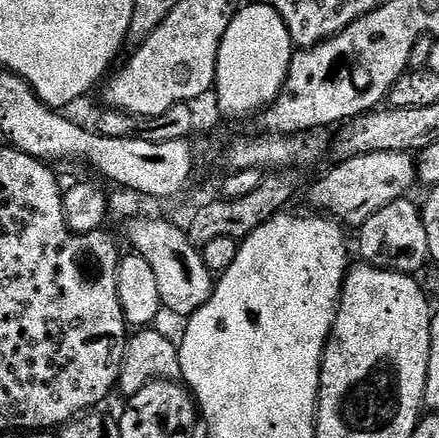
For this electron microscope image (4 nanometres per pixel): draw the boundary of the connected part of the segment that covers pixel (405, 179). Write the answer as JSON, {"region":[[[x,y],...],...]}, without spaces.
{"region":[[[369,152],[361,156],[353,156],[344,162],[336,161],[335,167],[328,174],[323,174],[311,186],[311,202],[316,211],[330,216],[340,223],[352,228],[362,226],[373,212],[379,212],[385,208],[385,204],[393,204],[398,198],[408,193],[407,189],[417,182],[417,162],[410,153],[398,154],[397,152]]]}

